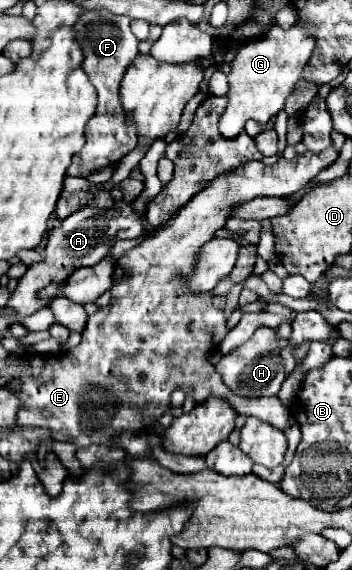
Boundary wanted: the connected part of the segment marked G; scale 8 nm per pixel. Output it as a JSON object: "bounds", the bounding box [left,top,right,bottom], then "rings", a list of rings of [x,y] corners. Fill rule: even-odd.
{"bounds":[219,24,315,138],"rings":[[[275,24],[259,42],[241,46],[231,62],[231,74],[227,76],[229,102],[219,120],[219,132],[225,138],[235,138],[249,118],[267,124],[273,116],[277,116],[283,110],[285,100],[295,94],[295,84],[301,80],[303,66],[309,62],[313,48],[315,38],[309,34],[307,26],[299,24],[291,26],[289,30]]]}

